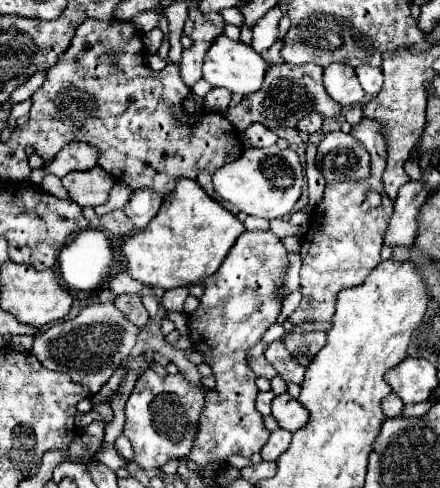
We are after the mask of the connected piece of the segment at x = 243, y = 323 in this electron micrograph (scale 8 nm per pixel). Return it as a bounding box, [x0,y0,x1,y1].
[189,231,287,469]

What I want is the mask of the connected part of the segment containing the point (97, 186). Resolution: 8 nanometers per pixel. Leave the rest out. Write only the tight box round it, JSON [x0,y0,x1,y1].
[61,167,115,207]

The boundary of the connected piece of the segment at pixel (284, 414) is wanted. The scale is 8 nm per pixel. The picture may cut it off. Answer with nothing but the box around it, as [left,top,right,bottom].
[271,393,309,431]

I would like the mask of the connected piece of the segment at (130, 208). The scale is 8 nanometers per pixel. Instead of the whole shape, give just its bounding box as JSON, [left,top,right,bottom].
[125,189,163,229]

